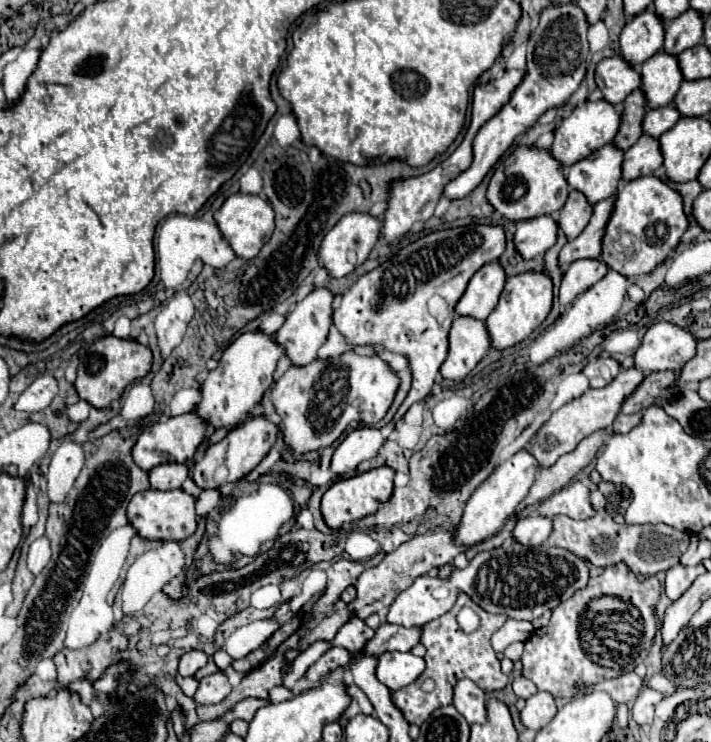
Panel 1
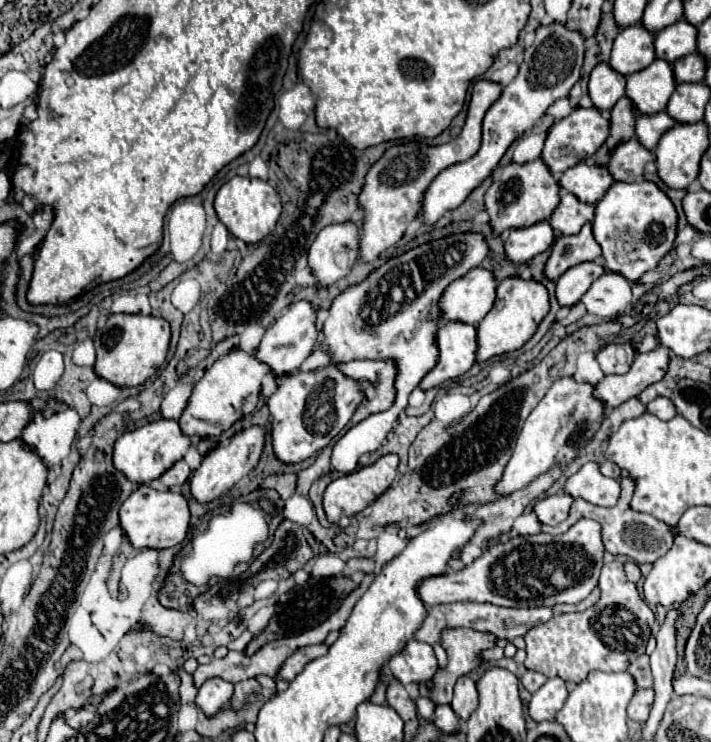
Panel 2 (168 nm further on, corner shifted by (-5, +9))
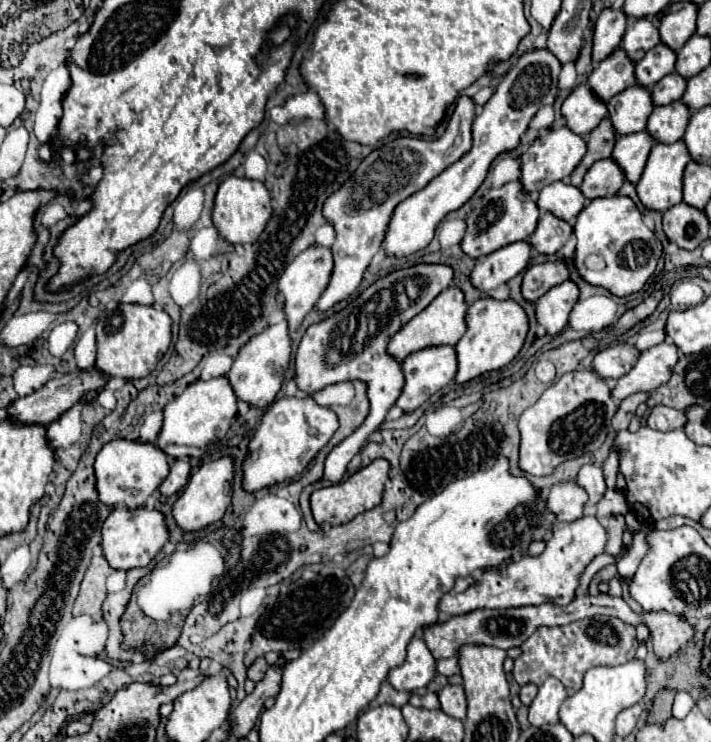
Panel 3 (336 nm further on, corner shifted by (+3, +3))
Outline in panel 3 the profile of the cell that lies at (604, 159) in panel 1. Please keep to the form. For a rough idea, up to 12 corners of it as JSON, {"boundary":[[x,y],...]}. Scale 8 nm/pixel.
{"boundary":[[567,182],[545,186],[539,210],[569,224],[583,208],[585,196]]}

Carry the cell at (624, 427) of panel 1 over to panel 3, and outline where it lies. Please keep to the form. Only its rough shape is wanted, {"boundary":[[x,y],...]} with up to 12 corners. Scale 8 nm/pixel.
{"boundary":[[655,406],[647,416],[653,430],[675,430],[687,424],[685,414]]}

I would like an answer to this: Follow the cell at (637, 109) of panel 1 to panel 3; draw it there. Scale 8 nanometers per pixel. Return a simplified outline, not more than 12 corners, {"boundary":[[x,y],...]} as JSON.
{"boundary":[[609,118],[587,136],[587,154],[569,184],[581,186],[597,160],[609,158],[615,134]]}

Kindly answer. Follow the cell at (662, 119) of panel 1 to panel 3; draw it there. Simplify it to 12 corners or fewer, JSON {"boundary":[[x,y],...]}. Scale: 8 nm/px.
{"boundary":[[645,130],[617,138],[611,160],[635,184],[653,138]]}

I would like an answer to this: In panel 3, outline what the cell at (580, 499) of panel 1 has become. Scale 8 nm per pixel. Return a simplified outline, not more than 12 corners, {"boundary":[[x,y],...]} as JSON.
{"boundary":[[581,468],[577,484],[587,490],[589,502],[597,504],[607,490],[603,468]]}

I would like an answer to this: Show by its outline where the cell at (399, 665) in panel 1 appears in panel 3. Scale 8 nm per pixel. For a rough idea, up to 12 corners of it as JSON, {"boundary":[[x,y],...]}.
{"boundary":[[421,636],[411,638],[401,666],[389,672],[395,690],[417,692],[437,674]]}

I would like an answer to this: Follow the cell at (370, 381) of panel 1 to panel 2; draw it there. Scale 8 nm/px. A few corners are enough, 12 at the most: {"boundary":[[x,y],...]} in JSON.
{"boundary":[[335,364],[293,372],[267,400],[273,450],[297,464],[325,448],[367,384]]}

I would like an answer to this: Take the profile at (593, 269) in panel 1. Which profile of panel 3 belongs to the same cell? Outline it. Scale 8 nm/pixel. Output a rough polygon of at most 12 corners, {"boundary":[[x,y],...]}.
{"boundary":[[567,280],[535,304],[537,324],[549,336],[565,326],[577,302]]}

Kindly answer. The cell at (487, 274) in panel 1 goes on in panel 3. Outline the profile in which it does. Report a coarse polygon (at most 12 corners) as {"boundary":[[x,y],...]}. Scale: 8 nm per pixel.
{"boundary":[[457,288],[441,292],[387,344],[403,362],[465,334],[467,304]]}

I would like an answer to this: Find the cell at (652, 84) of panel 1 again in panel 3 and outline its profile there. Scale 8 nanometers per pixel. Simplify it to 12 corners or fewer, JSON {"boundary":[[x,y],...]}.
{"boundary":[[635,84],[607,102],[617,136],[645,130],[649,90]]}

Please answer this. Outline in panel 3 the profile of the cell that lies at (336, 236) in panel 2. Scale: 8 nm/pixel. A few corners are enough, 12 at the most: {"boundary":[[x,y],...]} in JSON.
{"boundary":[[329,248],[301,252],[279,278],[279,296],[295,332],[327,288]]}

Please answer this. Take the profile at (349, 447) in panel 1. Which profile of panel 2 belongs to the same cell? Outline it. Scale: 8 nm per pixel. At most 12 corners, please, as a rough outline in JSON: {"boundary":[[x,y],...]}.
{"boundary":[[461,232],[345,288],[323,324],[335,362],[395,358],[397,398],[333,446],[375,452],[435,368],[439,296],[489,254]]}

